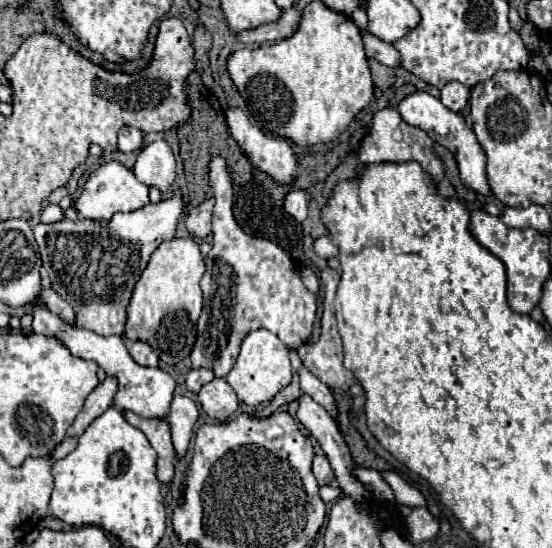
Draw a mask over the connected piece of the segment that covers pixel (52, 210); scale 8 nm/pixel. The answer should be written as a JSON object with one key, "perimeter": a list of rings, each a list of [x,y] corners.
{"perimeter":[[[47,204],[41,212],[41,222],[45,224],[51,224],[51,222],[57,222],[63,218],[63,210],[59,208],[59,204]]]}

